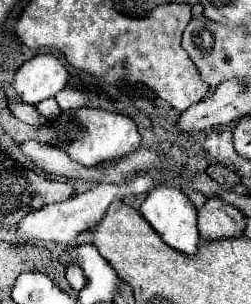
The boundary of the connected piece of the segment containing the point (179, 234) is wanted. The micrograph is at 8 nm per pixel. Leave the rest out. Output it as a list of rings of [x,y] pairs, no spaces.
[[[157,183],[147,191],[147,197],[143,199],[139,213],[147,219],[147,223],[161,235],[161,239],[171,245],[173,249],[181,253],[195,253],[199,243],[199,231],[197,231],[197,209],[189,201],[189,197],[167,183]]]

